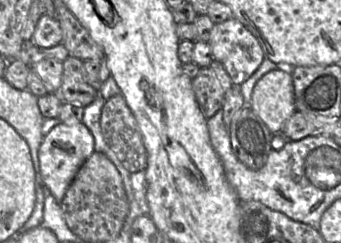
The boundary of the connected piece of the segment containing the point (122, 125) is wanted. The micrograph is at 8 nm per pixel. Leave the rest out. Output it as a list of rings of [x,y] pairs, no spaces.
[[[121,93],[105,102],[100,127],[104,141],[127,171],[135,173],[147,168],[147,151],[142,134]]]

